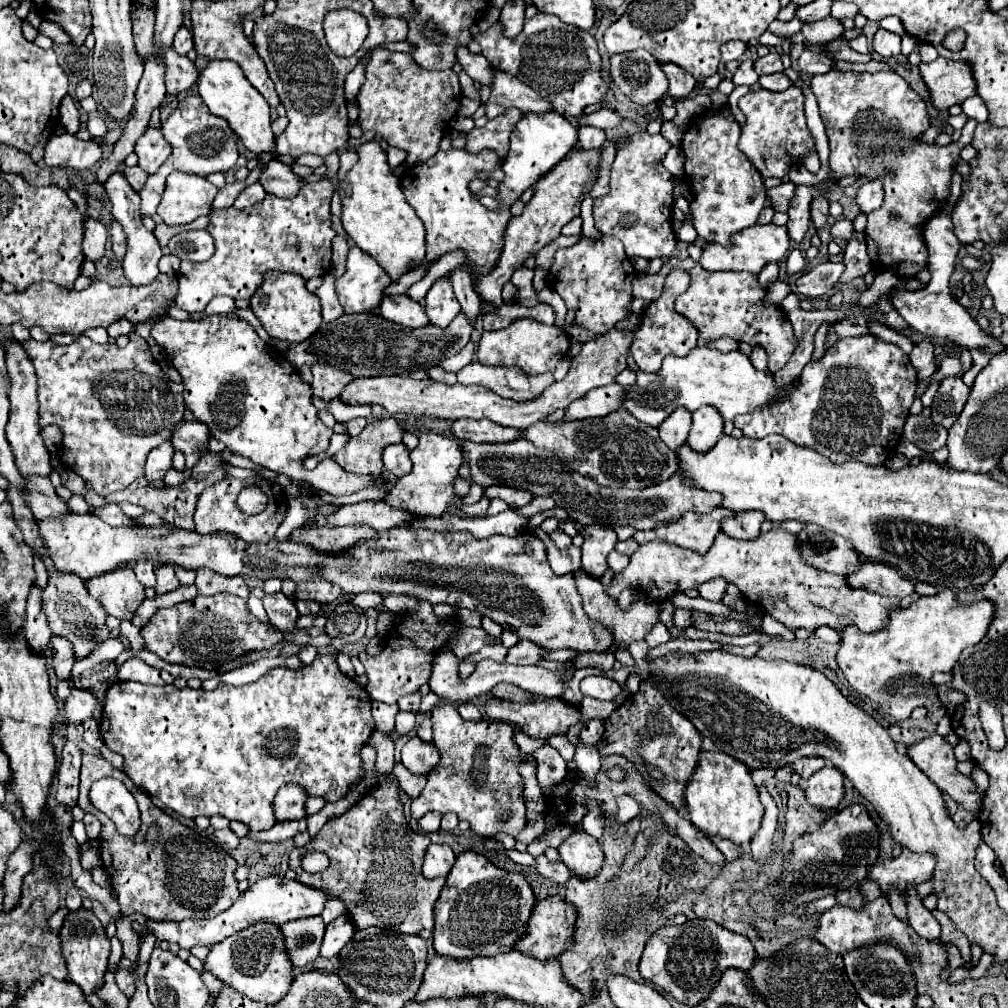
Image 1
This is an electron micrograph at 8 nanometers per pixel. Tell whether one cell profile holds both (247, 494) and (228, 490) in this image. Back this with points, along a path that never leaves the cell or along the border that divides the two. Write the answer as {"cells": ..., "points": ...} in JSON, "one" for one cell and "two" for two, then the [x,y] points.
{"cells":"two","points":[[257,483],[253,484],[252,486],[249,486],[248,488],[243,489],[237,498],[237,508],[239,508],[241,512],[245,514]]}

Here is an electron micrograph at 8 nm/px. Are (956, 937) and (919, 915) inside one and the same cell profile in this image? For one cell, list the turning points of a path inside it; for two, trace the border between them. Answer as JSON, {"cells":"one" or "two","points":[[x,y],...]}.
{"cells":"two","points":[[932,912],[935,919],[941,925],[941,934],[938,937],[938,939]]}

